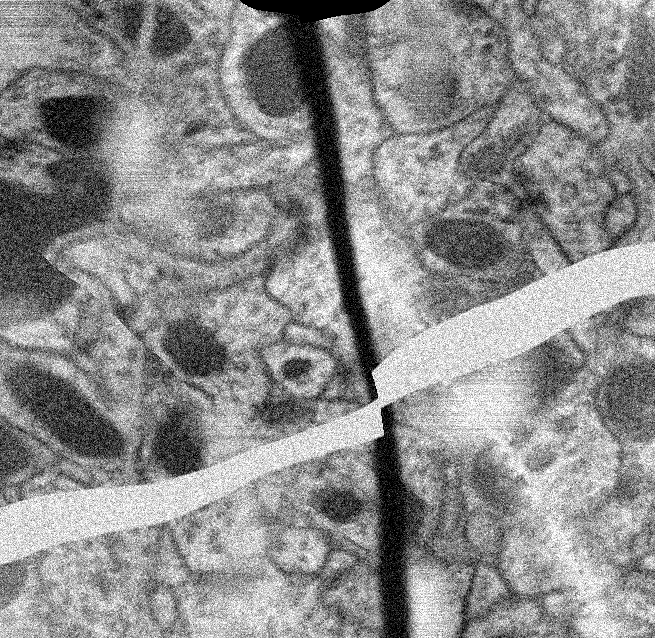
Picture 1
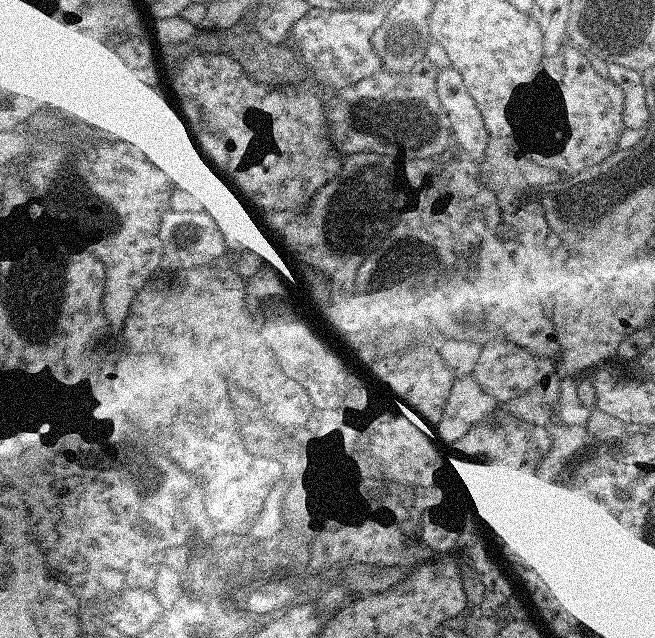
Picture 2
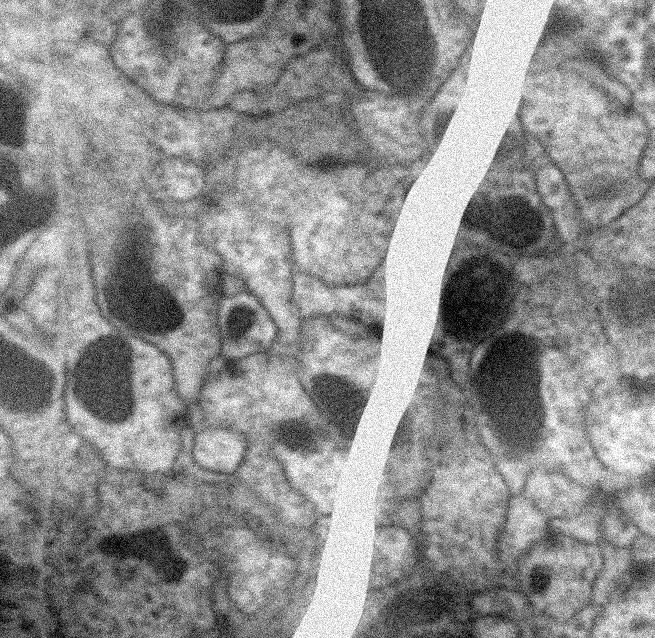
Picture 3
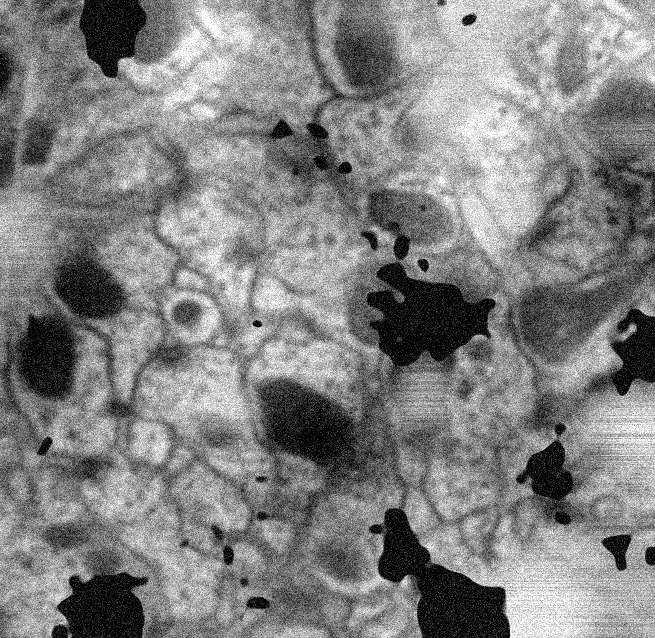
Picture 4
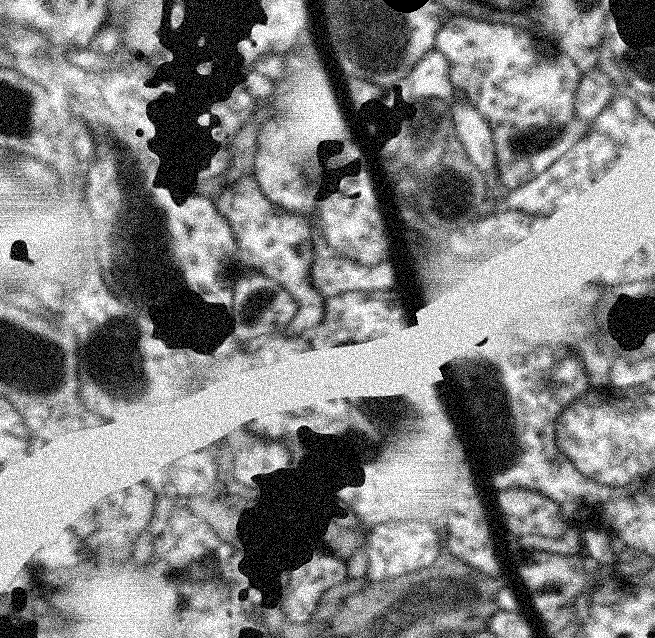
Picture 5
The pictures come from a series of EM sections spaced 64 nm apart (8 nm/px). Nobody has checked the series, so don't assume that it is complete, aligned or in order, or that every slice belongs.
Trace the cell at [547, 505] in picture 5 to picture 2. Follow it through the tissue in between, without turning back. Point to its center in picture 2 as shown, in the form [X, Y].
[508, 371]

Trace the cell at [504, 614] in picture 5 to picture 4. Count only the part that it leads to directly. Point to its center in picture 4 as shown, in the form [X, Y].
[376, 637]

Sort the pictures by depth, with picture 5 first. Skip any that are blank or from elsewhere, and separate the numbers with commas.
5, 3, 2, 4, 1

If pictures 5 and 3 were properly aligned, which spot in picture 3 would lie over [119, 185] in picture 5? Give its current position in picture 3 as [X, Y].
[110, 202]

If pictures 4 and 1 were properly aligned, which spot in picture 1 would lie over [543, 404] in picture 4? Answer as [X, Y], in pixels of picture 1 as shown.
[626, 476]

